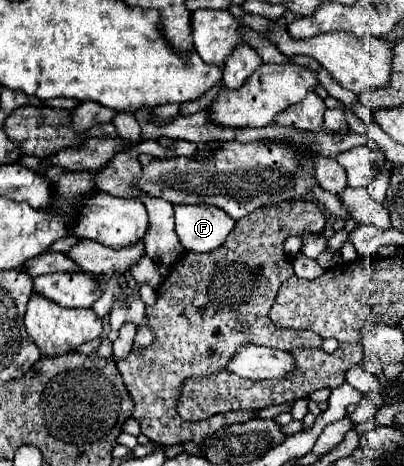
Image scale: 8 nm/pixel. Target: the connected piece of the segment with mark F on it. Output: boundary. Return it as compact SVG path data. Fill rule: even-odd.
M176 205L176 235L184 249L204 253L218 249L236 221L214 205Z

